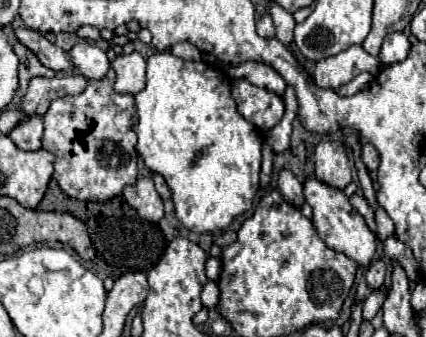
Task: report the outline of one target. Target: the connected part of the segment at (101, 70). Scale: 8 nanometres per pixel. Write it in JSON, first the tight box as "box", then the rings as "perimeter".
{"box":[70,42,110,80],"perimeter":[[[92,42],[76,44],[70,50],[70,58],[72,58],[74,66],[80,70],[80,74],[86,76],[86,78],[100,80],[110,70],[110,60],[108,60],[106,52],[100,46],[92,44]]]}

